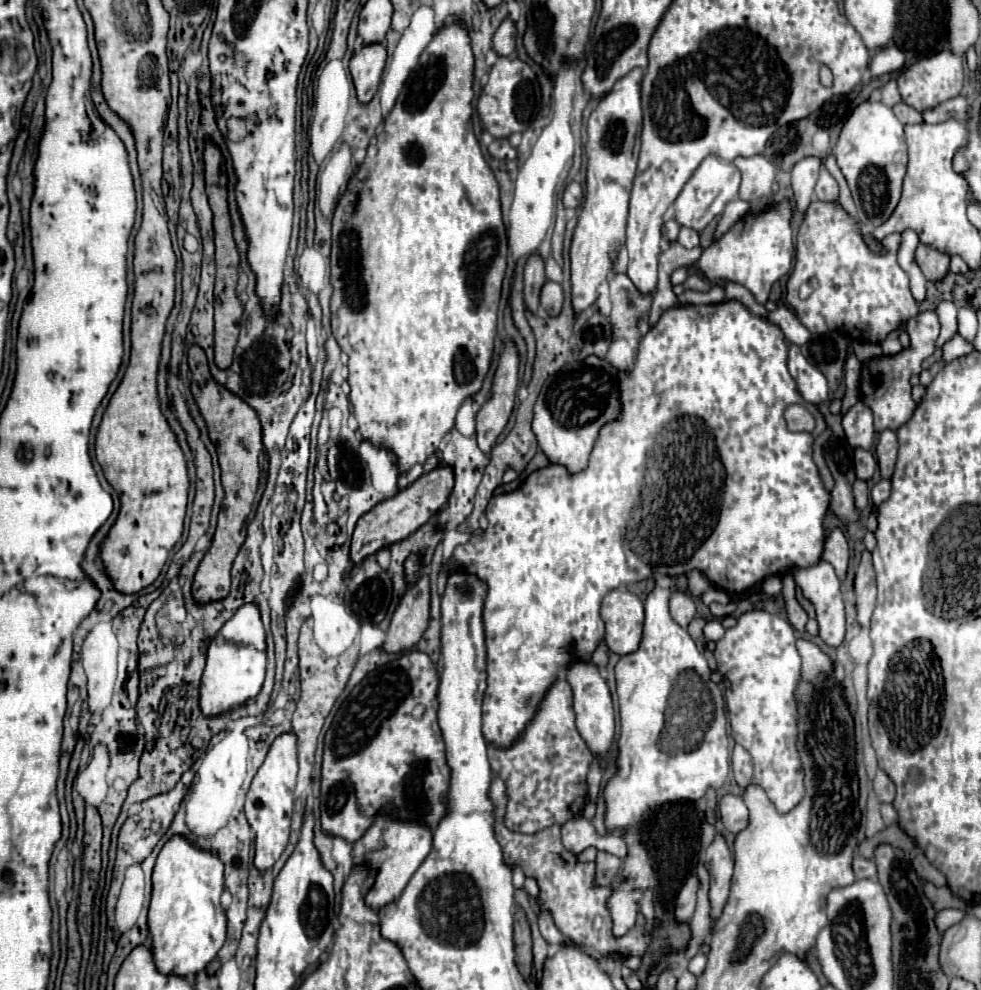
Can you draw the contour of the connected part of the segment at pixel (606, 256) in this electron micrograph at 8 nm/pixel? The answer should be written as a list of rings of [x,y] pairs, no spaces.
[[[635,68],[623,76],[613,90],[601,98],[597,110],[587,120],[587,186],[585,202],[571,240],[571,286],[573,312],[581,316],[597,302],[597,288],[613,270],[619,250],[625,246],[625,222],[629,194],[637,172],[639,136],[641,136],[641,88],[643,70]]]

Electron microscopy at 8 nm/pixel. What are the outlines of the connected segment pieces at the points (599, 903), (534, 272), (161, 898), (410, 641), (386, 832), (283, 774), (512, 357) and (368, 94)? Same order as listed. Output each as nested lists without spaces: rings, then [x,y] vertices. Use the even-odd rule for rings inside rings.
[[[493,776],[491,782],[491,792],[489,792],[493,804],[495,804],[495,832],[497,840],[503,846],[505,852],[505,862],[509,866],[519,864],[527,876],[533,876],[541,888],[541,908],[547,908],[553,914],[553,920],[557,928],[571,938],[577,946],[587,948],[593,954],[609,954],[609,952],[619,952],[623,958],[629,956],[643,956],[647,950],[647,944],[651,938],[643,934],[645,920],[639,914],[637,926],[625,934],[623,938],[613,938],[611,936],[611,916],[605,906],[611,888],[595,888],[593,886],[593,876],[595,876],[595,862],[589,864],[579,864],[575,860],[575,854],[567,852],[561,844],[559,836],[559,826],[549,826],[543,832],[537,834],[521,834],[521,832],[511,832],[505,826],[503,819],[507,804],[507,792],[505,784],[499,776]]]
[[[539,254],[529,256],[525,264],[525,304],[529,306],[531,312],[537,312],[539,308],[539,294],[543,284],[547,282],[545,276],[545,260]]]
[[[175,834],[169,842],[161,848],[157,856],[157,864],[153,868],[153,896],[149,906],[149,930],[151,930],[151,950],[153,960],[163,974],[197,974],[203,970],[221,950],[227,932],[227,918],[221,906],[221,894],[225,890],[225,864],[221,862],[219,854],[213,850],[197,848],[185,836]]]
[[[423,572],[421,578],[407,588],[391,618],[387,638],[383,642],[385,652],[399,652],[421,640],[429,626],[429,600],[429,576]]]
[[[375,816],[371,828],[353,844],[353,862],[355,864],[369,862],[371,866],[377,868],[375,884],[365,898],[367,906],[381,908],[389,902],[395,902],[401,896],[413,872],[427,858],[431,848],[433,848],[433,830],[423,822],[405,822],[393,816]]]
[[[283,734],[273,742],[263,766],[257,770],[257,774],[251,782],[251,788],[249,788],[247,800],[245,800],[245,814],[255,832],[255,868],[261,874],[279,860],[279,856],[283,854],[283,850],[287,846],[291,814],[293,814],[295,778],[297,778],[295,736]]]
[[[507,342],[501,352],[499,366],[495,370],[491,396],[477,412],[477,442],[485,456],[491,454],[491,448],[497,436],[503,432],[513,412],[515,392],[517,392],[517,382],[519,382],[517,366],[519,366],[517,350],[513,342]]]
[[[381,42],[365,44],[361,52],[353,54],[349,62],[349,70],[353,76],[357,98],[363,104],[367,104],[375,96],[385,68],[385,60],[387,60],[387,50],[385,50],[385,44]]]

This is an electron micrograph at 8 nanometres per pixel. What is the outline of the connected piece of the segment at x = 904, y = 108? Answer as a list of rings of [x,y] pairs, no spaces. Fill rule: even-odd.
[[[899,102],[893,106],[893,114],[903,122],[903,124],[921,124],[923,122],[923,116],[921,112],[917,112],[915,108]]]

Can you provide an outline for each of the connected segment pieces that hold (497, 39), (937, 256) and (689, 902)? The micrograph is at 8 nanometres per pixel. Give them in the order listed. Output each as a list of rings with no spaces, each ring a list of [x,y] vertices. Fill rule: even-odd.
[[[505,18],[499,30],[493,36],[493,50],[499,56],[509,56],[515,50],[515,24],[511,18]]]
[[[919,244],[915,262],[921,266],[921,272],[929,282],[941,282],[949,274],[949,256],[935,250],[933,246]]]
[[[693,874],[687,878],[687,882],[683,884],[677,902],[675,902],[675,916],[679,922],[689,922],[693,916],[697,904],[697,878],[693,878]]]

